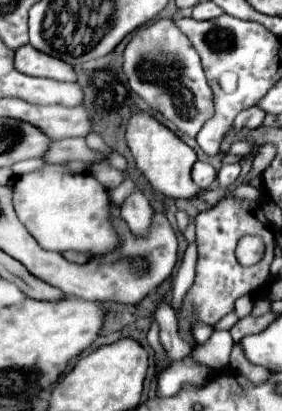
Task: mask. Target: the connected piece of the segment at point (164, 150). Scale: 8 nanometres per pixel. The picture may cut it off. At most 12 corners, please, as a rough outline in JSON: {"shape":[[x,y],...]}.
{"shape":[[143,111],[125,139],[153,189],[191,199],[197,153]]}

